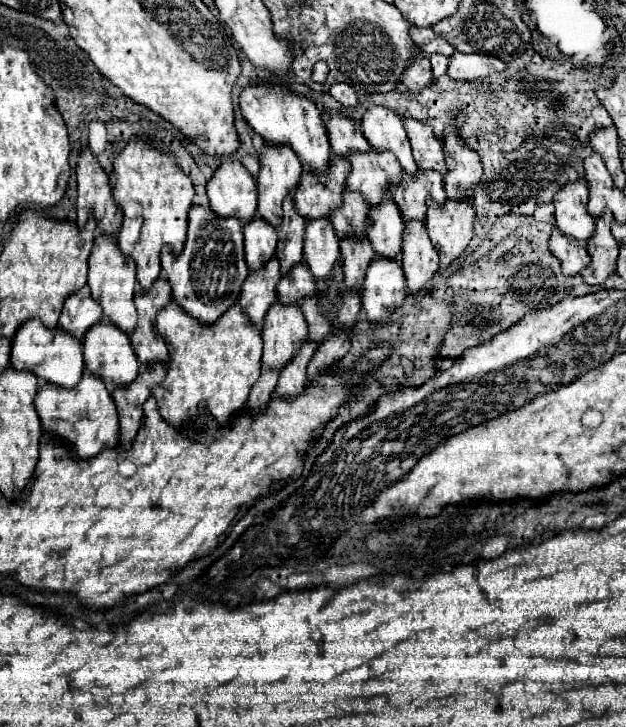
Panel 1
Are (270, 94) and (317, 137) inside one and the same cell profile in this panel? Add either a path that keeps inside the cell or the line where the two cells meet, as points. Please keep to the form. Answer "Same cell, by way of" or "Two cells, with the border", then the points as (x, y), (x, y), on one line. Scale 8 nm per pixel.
Same cell, by way of (286, 129), (312, 149)

